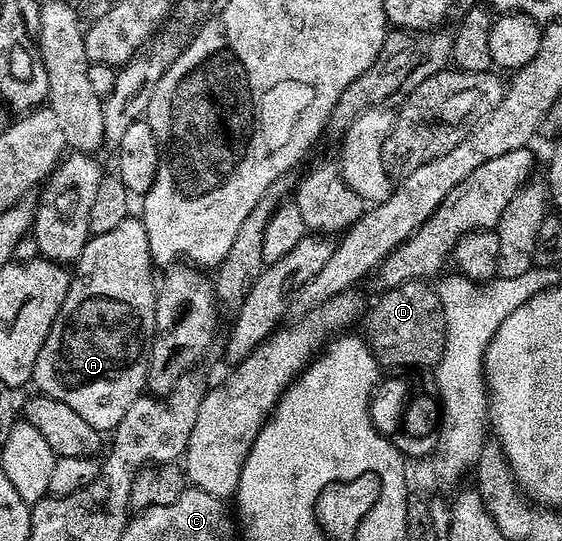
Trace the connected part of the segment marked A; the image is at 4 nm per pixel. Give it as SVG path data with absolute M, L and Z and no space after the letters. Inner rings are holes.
M128 218L124 222L120 222L120 226L108 230L108 234L91 235L73 265L73 279L70 281L70 289L48 330L48 338L44 338L44 346L40 346L40 354L34 363L36 384L38 380L37 391L43 396L51 396L68 406L72 406L72 410L76 410L76 414L80 414L80 418L84 418L84 422L88 422L103 434L116 428L120 418L124 418L128 406L132 406L132 402L143 395L144 389L147 387L146 367L150 365L150 343L154 337L154 298L156 295L155 281L150 281L150 268L152 269L152 261L148 246L148 234L144 230L141 219Z

